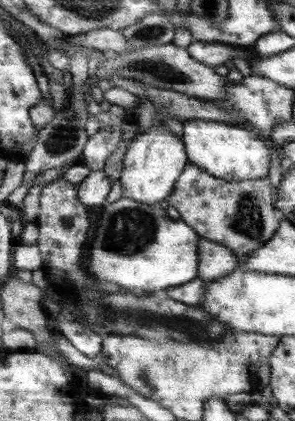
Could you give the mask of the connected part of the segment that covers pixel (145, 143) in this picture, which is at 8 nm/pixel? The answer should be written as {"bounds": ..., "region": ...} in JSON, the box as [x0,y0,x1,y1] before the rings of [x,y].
{"bounds":[119,125,189,205],"region":[[[155,125],[136,138],[128,146],[123,159],[123,168],[119,178],[124,190],[123,197],[129,197],[138,203],[159,205],[172,195],[178,177],[189,164],[185,143],[177,138],[167,127]]]}

